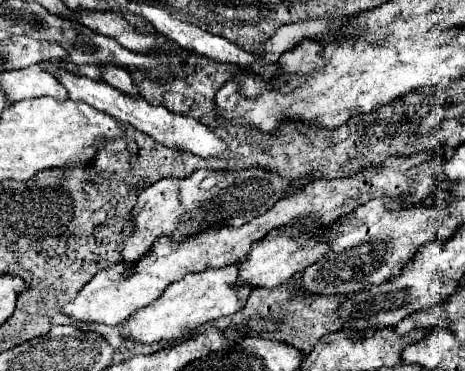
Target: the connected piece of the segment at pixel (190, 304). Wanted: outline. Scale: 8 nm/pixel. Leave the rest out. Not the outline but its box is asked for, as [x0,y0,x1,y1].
[122,264,252,344]

